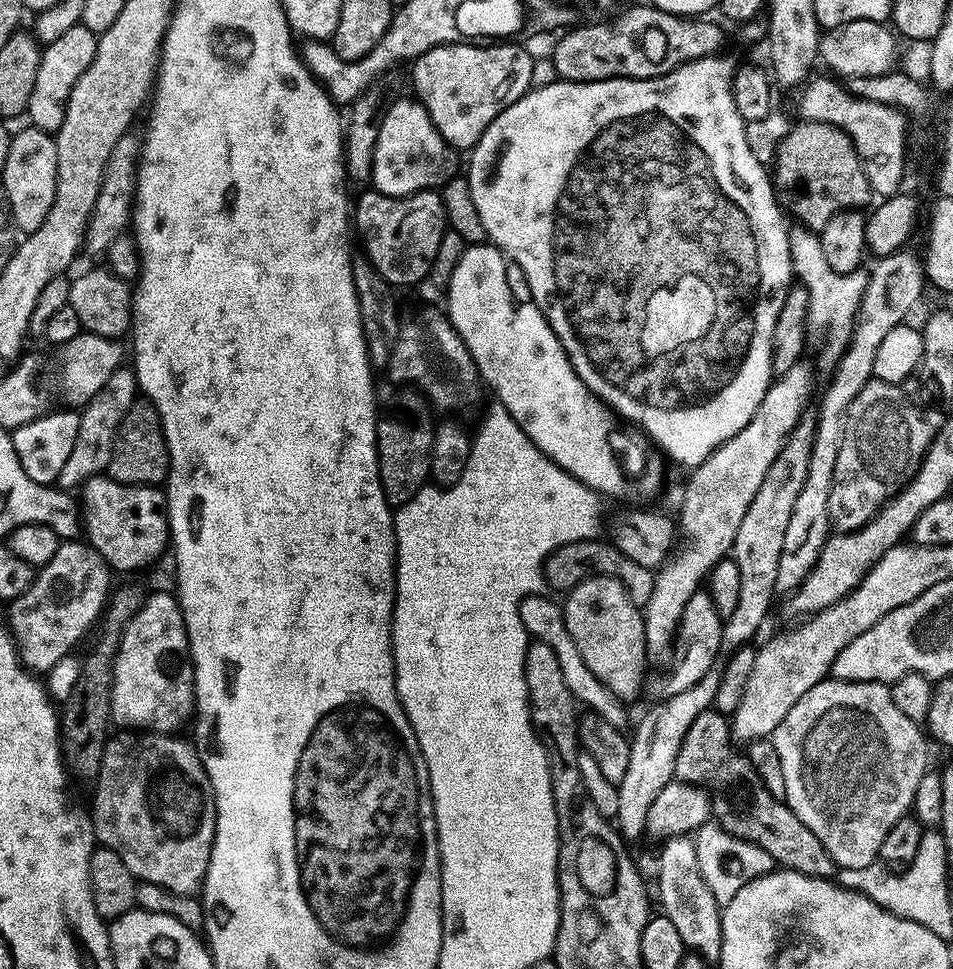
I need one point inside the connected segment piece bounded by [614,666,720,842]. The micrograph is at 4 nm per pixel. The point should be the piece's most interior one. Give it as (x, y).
(659, 733)

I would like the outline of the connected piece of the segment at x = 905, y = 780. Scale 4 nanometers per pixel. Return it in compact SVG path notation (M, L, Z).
M825 678L810 690L806 690L806 694L802 694L802 698L798 698L798 702L794 702L794 706L790 706L790 714L786 714L786 718L782 718L782 722L774 729L770 739L774 750L778 750L778 758L782 762L782 775L786 781L784 800L788 809L808 827L810 834L814 834L814 838L818 838L818 842L822 842L822 846L828 851L832 861L840 868L861 868L877 863L880 847L886 839L886 834L890 834L890 830L903 816L909 815L914 802L914 794L918 790L918 782L922 782L922 774L929 771L930 768L930 764L928 764L929 741L926 739L921 725L906 718L906 714L902 714L902 710L898 710L898 706L894 706L891 687L874 682Z

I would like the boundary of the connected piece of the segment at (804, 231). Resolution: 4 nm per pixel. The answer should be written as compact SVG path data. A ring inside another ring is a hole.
M792 226L788 229L788 241L792 251L792 271L795 279L806 286L808 295L808 326L813 333L824 335L824 345L820 348L820 364L831 370L840 362L840 355L846 350L852 328L856 325L856 315L868 285L868 272L861 270L850 274L838 274L830 270L830 262L822 254L822 242L813 229Z

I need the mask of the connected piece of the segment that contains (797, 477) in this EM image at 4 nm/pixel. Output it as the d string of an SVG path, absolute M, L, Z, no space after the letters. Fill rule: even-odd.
M808 414L801 416L782 450L778 450L778 456L766 470L762 487L758 494L754 494L754 502L750 502L750 510L746 510L746 518L742 518L742 526L738 526L730 553L738 566L738 606L730 615L723 617L721 653L730 654L744 644L752 644L772 608L778 576L778 554L782 554L782 538L786 534L786 522L790 522L790 513L794 511L794 498L798 498L802 482L806 482L815 433L815 419Z

